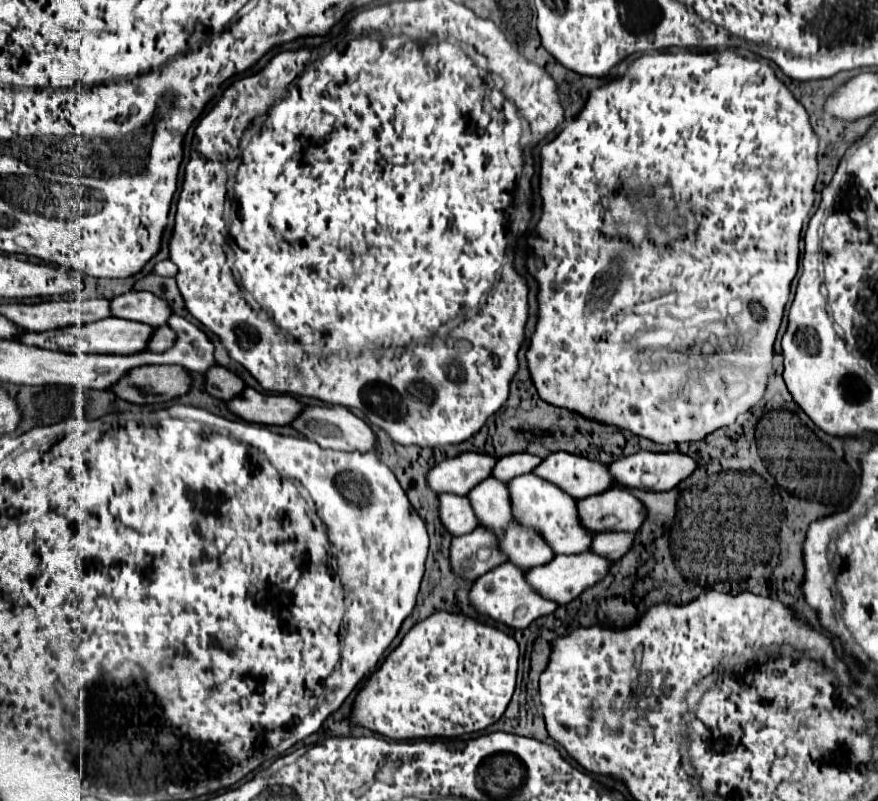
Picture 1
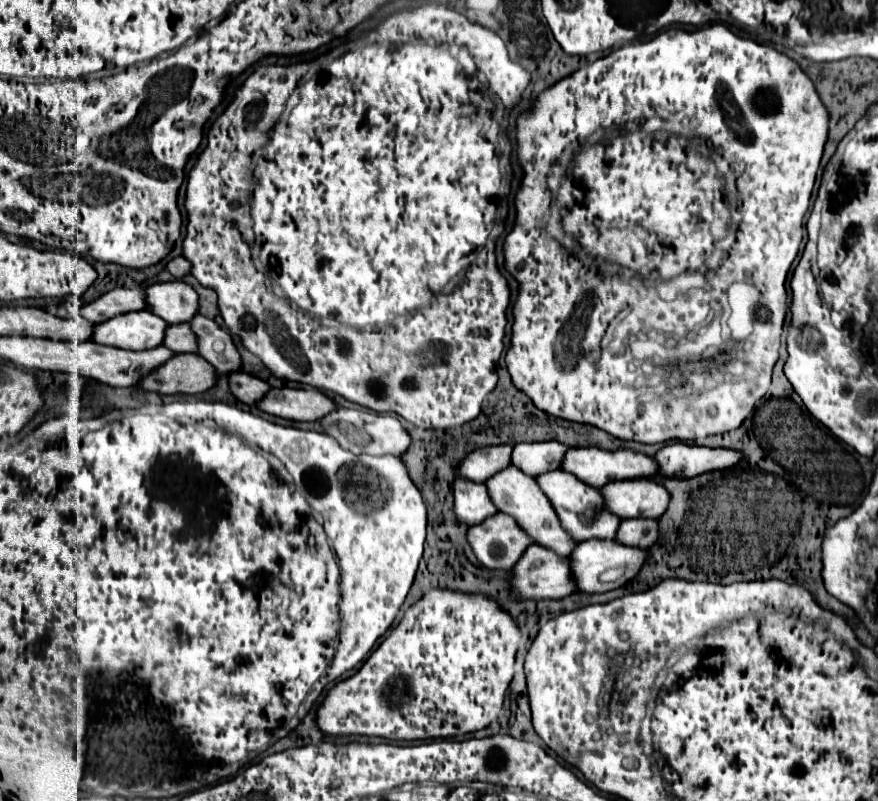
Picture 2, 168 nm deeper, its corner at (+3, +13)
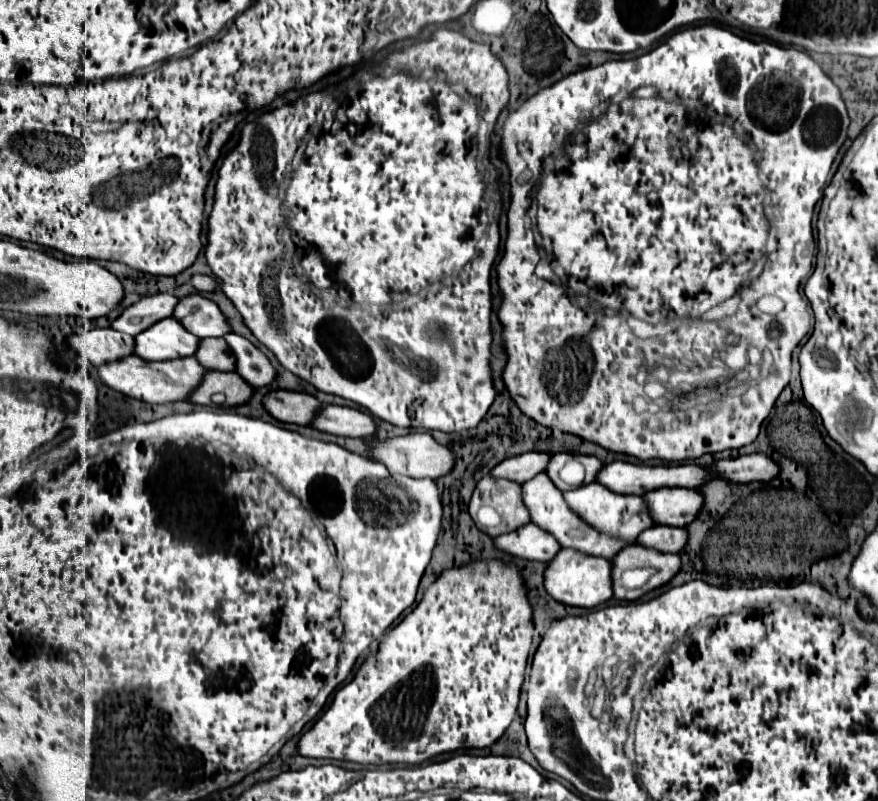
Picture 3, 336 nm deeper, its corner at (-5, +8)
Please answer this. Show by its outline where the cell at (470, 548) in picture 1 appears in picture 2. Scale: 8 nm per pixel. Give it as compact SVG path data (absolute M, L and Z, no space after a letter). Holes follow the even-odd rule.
M496 513L468 529L468 543L478 561L488 569L512 569L534 543L506 513Z

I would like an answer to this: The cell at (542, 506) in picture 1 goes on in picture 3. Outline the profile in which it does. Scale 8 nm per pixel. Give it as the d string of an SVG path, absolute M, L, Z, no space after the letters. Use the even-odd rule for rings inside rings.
M592 482L588 486L580 486L580 488L574 488L574 490L566 490L564 500L568 502L568 506L574 514L578 514L584 522L588 522L588 526L592 526L598 532L608 534L610 538L620 538L624 542L634 542L642 530L646 530L654 524L650 520L646 506L644 506L640 496L614 494L598 482Z

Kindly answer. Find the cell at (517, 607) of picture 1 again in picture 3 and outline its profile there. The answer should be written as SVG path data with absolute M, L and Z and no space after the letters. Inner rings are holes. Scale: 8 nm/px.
M562 548L552 562L548 562L544 570L544 588L546 592L568 606L582 606L582 608L594 608L598 604L604 604L612 598L612 578L610 578L610 564L604 558L588 556L578 550Z

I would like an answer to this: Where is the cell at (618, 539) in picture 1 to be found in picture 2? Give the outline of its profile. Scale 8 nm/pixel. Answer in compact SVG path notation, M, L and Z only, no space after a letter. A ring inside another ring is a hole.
M622 519L616 541L630 547L650 549L658 541L658 535L660 531L656 519Z

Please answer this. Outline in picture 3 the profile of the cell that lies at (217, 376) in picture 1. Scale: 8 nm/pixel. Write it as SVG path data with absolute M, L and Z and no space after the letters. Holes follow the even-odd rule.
M270 390L264 394L262 404L278 422L292 422L300 426L308 426L312 414L320 406L314 396L292 390Z

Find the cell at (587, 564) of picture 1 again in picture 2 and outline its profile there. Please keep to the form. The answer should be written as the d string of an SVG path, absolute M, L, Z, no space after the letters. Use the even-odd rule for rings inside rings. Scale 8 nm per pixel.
M588 539L588 541L582 541L574 549L574 553L570 555L574 579L576 579L578 587L580 587L580 591L584 591L584 593L606 593L606 591L618 589L622 585L620 581L616 581L616 583L602 583L600 575L606 569L612 569L612 567L626 567L628 571L626 571L624 577L632 579L632 575L638 575L640 567L644 565L644 559L646 559L646 551L642 551L638 547L622 545L618 541L608 541L608 539Z

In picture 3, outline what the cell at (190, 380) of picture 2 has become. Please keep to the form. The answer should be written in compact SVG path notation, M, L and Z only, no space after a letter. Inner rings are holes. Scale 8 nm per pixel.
M206 370L196 390L188 396L190 402L202 406L236 406L250 398L252 388L236 372Z

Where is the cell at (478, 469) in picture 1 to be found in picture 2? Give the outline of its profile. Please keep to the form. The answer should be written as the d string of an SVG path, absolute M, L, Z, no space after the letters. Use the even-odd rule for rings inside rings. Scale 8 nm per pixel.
M494 445L482 447L470 453L458 467L458 477L466 477L470 481L484 483L488 477L494 477L502 469L512 465L512 445Z

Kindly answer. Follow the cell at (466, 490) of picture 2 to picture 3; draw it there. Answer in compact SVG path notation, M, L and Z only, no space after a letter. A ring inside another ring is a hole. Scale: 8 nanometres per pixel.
M484 476L476 484L476 490L470 500L470 516L474 518L476 526L492 538L498 534L516 530L530 522L528 510L524 508L522 498L520 498L520 484L510 482L510 480L494 480L490 476ZM480 506L492 506L502 516L502 522L494 528L480 526L476 518L476 512Z

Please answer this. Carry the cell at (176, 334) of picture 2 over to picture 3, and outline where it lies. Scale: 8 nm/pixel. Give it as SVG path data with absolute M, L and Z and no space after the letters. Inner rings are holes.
M202 338L194 356L206 370L234 370L234 356L222 338Z

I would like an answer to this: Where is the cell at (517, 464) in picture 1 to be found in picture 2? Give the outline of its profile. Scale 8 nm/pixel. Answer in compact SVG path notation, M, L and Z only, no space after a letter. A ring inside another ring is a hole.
M544 441L544 443L518 443L514 445L512 463L522 469L530 477L538 477L550 469L554 469L554 463L548 459L552 457L556 463L562 461L568 447L564 443L556 441Z

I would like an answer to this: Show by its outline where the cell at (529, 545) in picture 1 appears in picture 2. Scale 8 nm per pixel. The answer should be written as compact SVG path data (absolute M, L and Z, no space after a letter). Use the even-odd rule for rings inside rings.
M510 465L508 469L504 469L502 473L496 473L496 477L490 477L486 483L492 501L496 503L496 507L508 515L512 515L518 525L538 543L544 545L548 549L552 549L554 553L560 553L560 557L568 557L574 547L578 545L578 541L574 541L560 525L560 519L556 517L556 511L550 503L550 499L544 495L544 491L540 489L540 485L536 483L534 477L528 477L526 473L520 473L520 469L516 469L514 465Z

